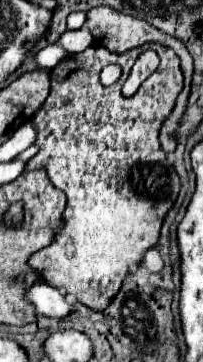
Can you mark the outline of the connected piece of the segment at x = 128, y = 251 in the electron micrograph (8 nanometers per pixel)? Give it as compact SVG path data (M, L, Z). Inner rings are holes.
M145 43L145 45L137 47L137 49L125 51L125 53L121 53L121 55L113 55L113 53L105 51L105 47L95 47L95 45L91 45L91 47L87 47L83 53L73 55L73 59L67 59L67 61L59 63L59 65L51 71L51 93L49 93L49 99L43 103L41 111L37 111L37 115L33 115L33 123L37 125L37 141L35 141L35 143L39 145L41 151L39 151L33 159L29 159L25 171L33 171L33 169L39 169L39 167L45 167L47 173L49 173L51 183L67 193L67 207L65 207L65 215L63 215L63 217L65 217L65 227L57 233L57 237L53 239L53 243L51 243L49 247L41 249L41 253L33 255L33 259L29 259L29 263L31 263L37 271L41 271L43 279L45 279L49 285L53 285L53 287L57 287L57 289L69 293L71 297L75 297L79 303L87 305L89 309L103 311L103 309L113 301L113 297L119 293L119 289L121 289L121 285L123 285L125 275L129 273L129 267L131 267L131 265L139 265L139 263L143 261L145 251L157 245L159 233L161 233L161 225L163 225L163 219L165 219L165 215L169 213L169 209L173 207L173 203L177 201L177 195L179 195L179 189L181 189L181 181L179 181L179 175L177 175L175 167L167 161L165 151L161 149L161 143L159 143L159 129L161 129L161 125L165 123L165 119L169 117L169 113L173 111L175 99L177 99L177 95L181 93L181 89L183 89L183 75L181 75L181 69L179 69L179 59L177 59L177 55L175 55L173 49L163 47L163 45L159 45L159 43ZM143 49L153 49L153 51L157 51L157 55L161 57L161 65L157 67L157 71L155 71L151 77L147 77L147 79L143 81L143 85L139 87L139 91L137 91L133 97L127 99L127 97L121 95L121 85L123 85L125 79L129 77L129 71L131 71L135 59L139 57L139 53L141 53ZM109 63L121 65L121 67L123 67L123 75L121 75L121 79L119 79L115 85L103 87L101 81L99 81L99 73L101 73L101 69L103 69L105 65L109 65Z

